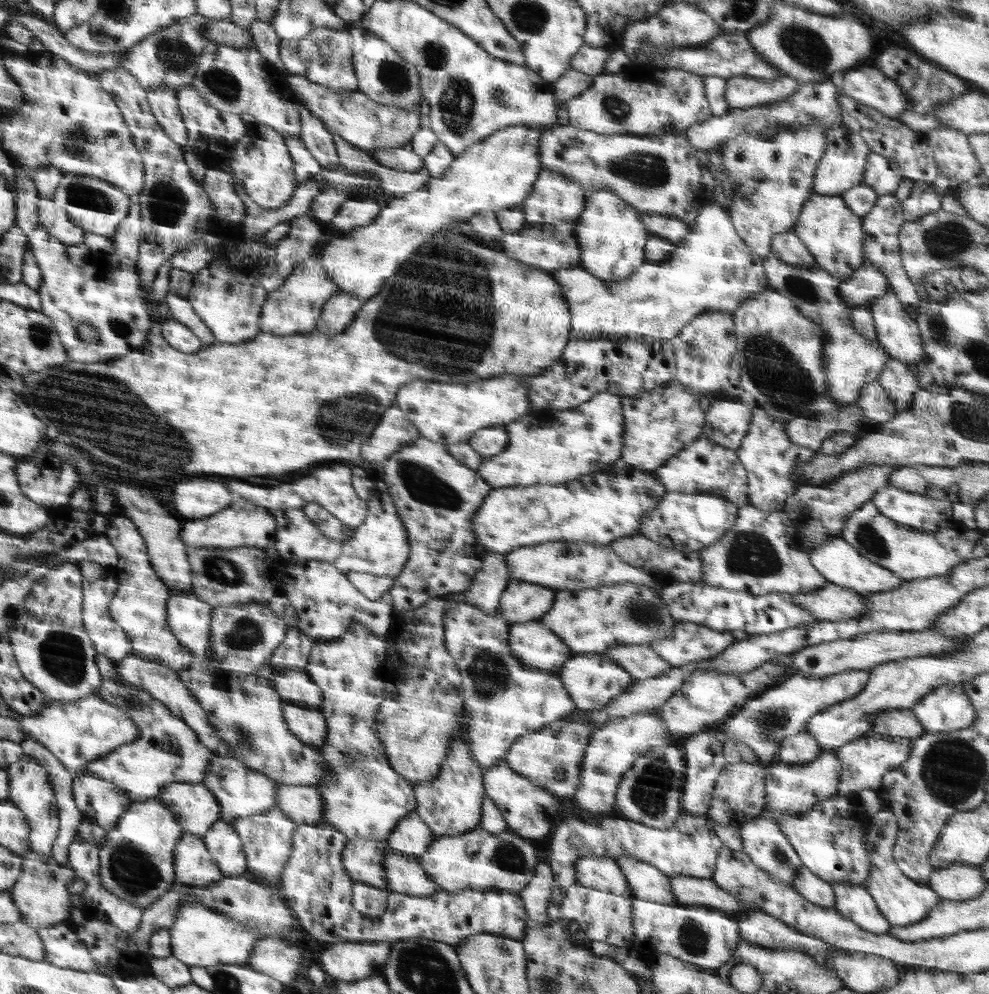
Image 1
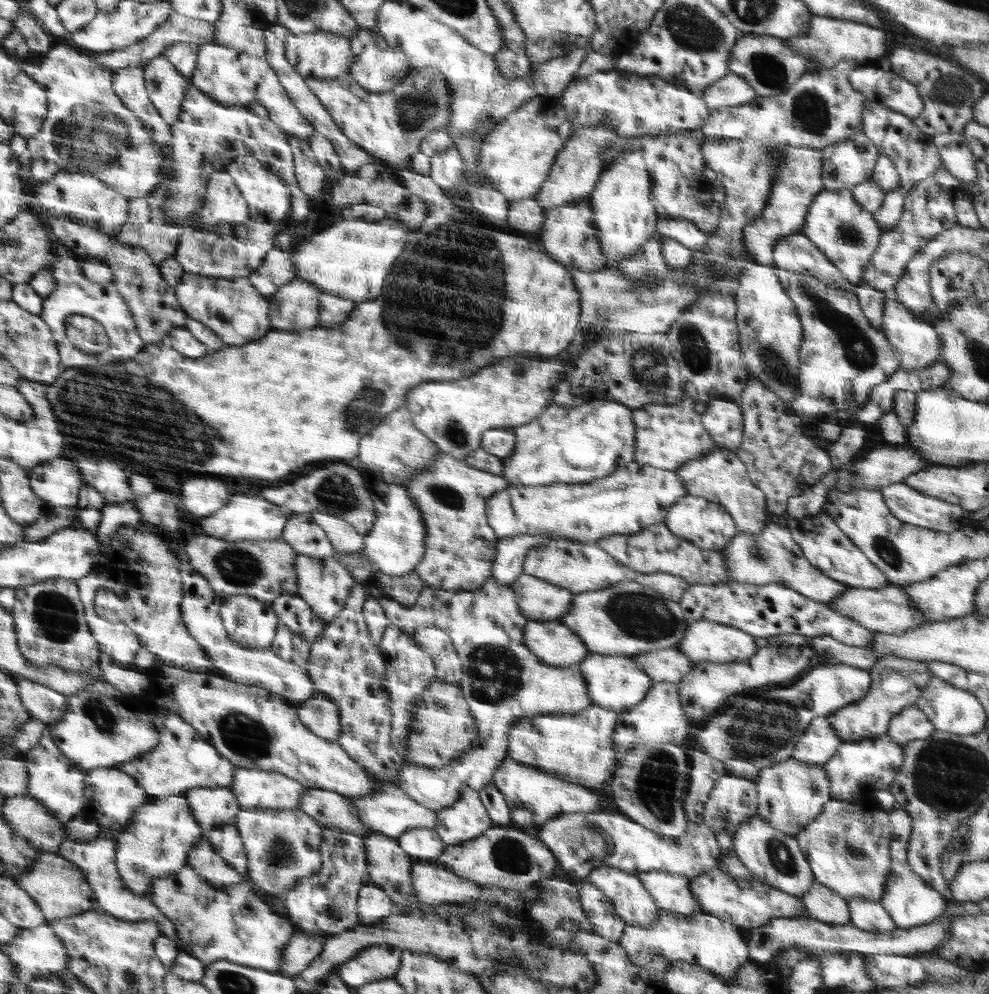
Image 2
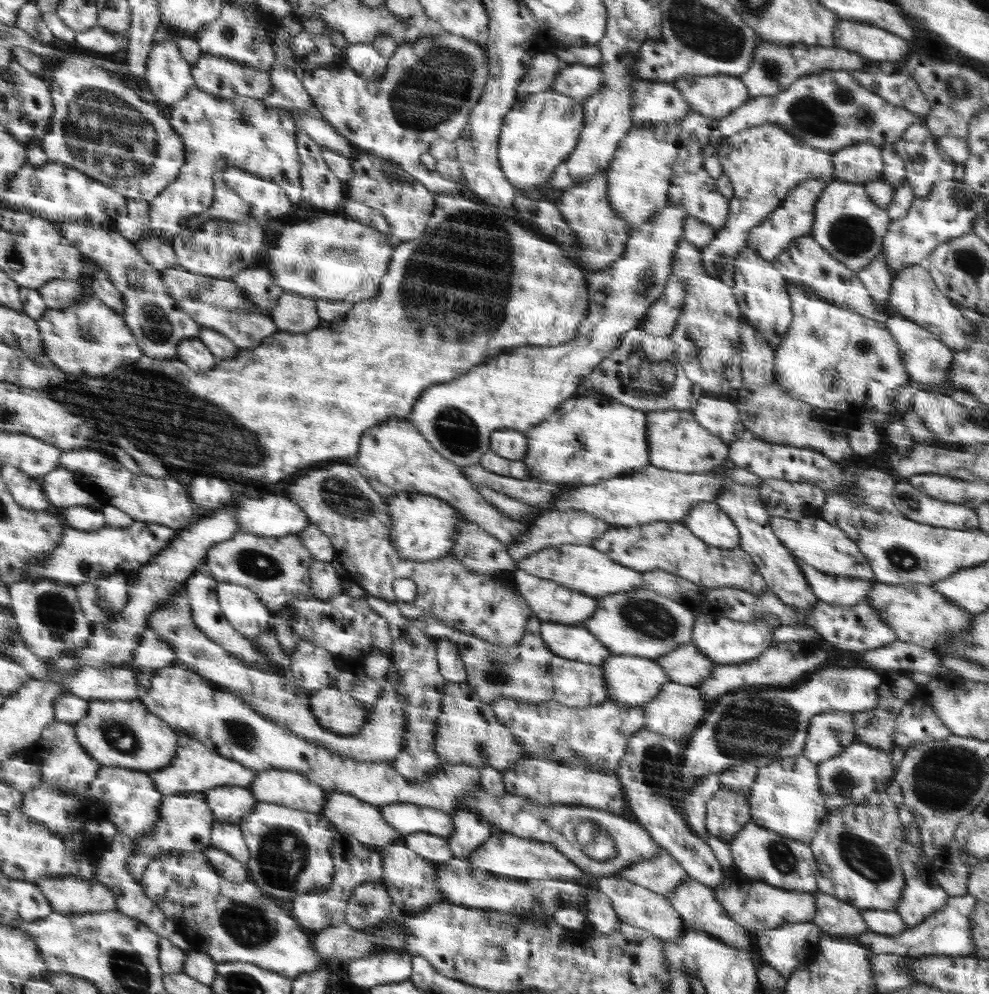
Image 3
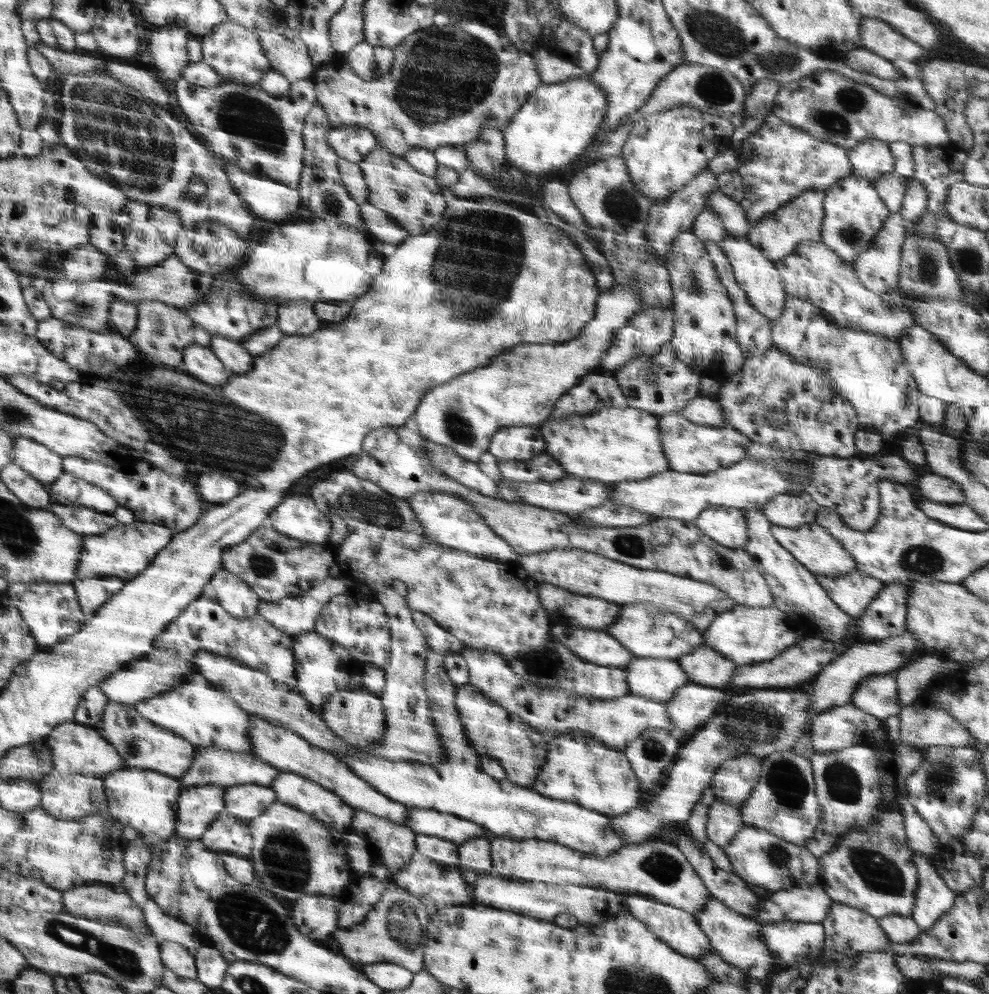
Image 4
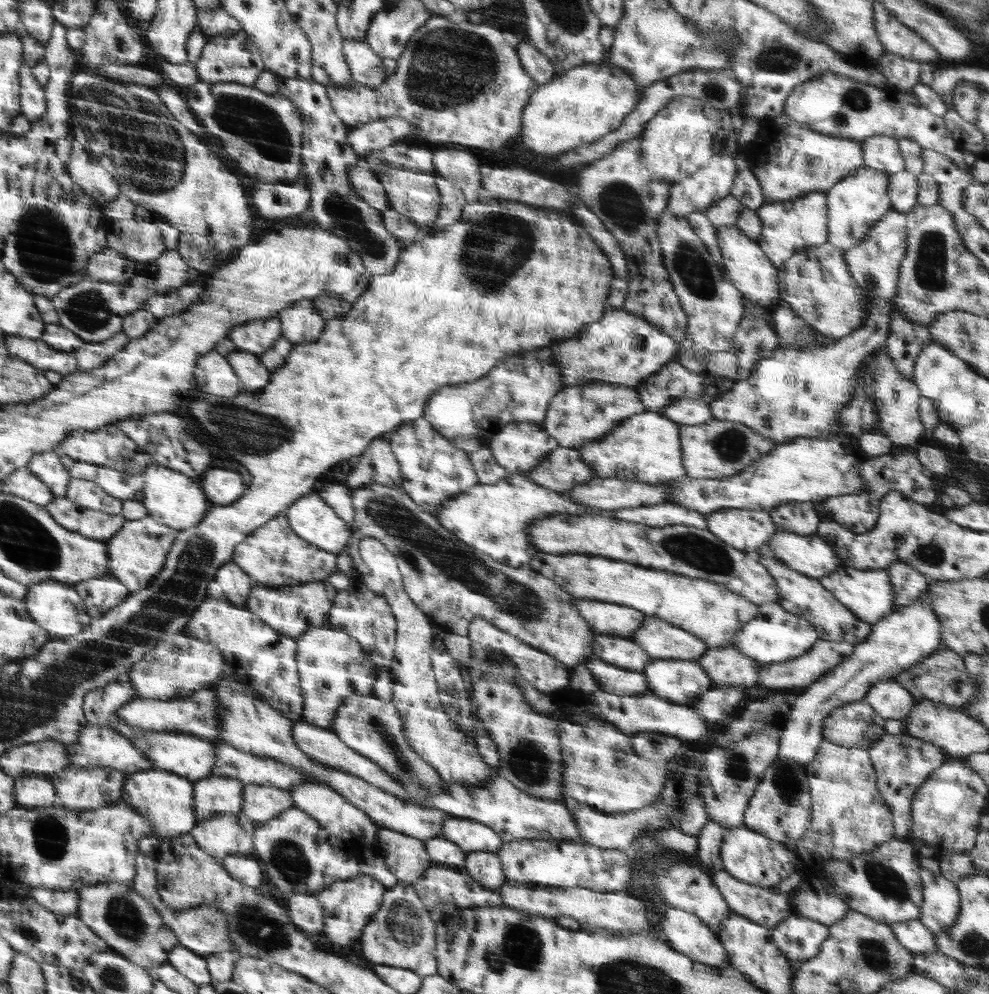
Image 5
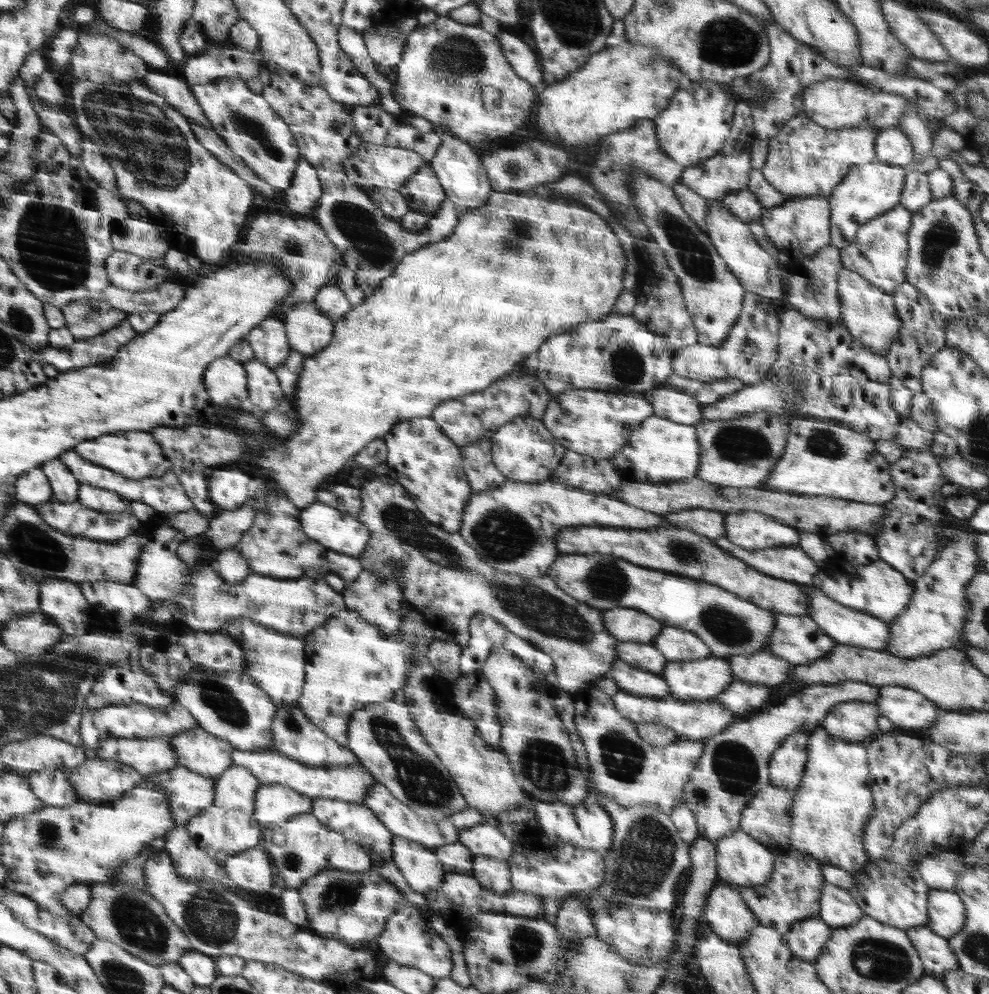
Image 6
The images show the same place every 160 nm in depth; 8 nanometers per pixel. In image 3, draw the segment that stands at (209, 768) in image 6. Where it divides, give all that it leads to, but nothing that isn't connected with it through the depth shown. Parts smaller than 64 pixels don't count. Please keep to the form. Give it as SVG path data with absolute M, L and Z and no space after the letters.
M89 700L89 713L84 720L74 724L82 747L94 759L98 759L101 767L122 767L124 769L139 769L153 771L163 769L175 760L179 736L170 726L158 716L151 714L141 701L130 700Z

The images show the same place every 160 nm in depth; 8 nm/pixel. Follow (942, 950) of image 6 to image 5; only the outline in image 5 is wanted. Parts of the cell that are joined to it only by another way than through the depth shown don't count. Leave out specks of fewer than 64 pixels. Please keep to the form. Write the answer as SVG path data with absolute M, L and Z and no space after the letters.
M919 919L890 923L889 925L896 935L896 941L914 954L935 953L937 951L935 933L926 928Z

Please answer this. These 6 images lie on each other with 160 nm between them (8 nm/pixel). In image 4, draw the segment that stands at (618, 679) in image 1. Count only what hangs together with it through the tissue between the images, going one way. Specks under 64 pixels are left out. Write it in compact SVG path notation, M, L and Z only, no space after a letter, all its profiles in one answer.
M638 657L623 670L629 676L630 693L655 702L668 702L680 689L691 684L691 676L674 659Z

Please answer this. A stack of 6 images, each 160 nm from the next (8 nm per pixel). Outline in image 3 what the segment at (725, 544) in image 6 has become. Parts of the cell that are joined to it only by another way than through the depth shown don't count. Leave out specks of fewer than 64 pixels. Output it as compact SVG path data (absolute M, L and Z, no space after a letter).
M771 516L771 527L778 540L806 564L817 568L820 572L837 577L861 578L874 580L874 573L867 558L862 554L856 542L837 526L822 520L819 516L789 519L781 516Z

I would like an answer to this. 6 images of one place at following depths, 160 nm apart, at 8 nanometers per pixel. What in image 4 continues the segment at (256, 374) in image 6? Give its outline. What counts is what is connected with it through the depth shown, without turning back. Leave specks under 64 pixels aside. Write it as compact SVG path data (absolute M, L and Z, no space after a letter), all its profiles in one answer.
M211 335L208 346L223 361L226 368L234 370L236 374L244 374L252 368L252 356L242 348L238 341L227 339L222 335Z

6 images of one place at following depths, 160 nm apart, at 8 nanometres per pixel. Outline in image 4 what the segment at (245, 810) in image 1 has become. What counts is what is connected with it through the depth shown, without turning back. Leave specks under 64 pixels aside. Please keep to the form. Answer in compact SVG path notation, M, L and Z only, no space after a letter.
M283 771L270 784L270 788L276 792L277 802L295 807L300 812L309 814L313 819L334 827L340 834L352 832L350 826L354 824L356 809L320 783L312 782L312 779L307 779L303 775Z

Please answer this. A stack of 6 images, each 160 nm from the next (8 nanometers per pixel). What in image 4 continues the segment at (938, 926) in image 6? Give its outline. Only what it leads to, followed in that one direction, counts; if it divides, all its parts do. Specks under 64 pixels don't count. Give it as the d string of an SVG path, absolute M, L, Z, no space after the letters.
M915 854L913 863L917 870L918 886L909 916L921 929L927 929L952 908L958 894L946 886L928 859Z

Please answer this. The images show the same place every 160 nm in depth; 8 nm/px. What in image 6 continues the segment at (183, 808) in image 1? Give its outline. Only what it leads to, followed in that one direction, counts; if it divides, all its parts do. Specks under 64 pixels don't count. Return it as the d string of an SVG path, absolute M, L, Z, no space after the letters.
M264 785L258 792L254 817L262 826L286 822L302 813L310 813L315 800L283 785Z

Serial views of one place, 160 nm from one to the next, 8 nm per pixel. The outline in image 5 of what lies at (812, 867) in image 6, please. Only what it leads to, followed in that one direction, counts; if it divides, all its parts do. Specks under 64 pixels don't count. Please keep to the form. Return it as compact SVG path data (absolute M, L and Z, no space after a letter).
M723 868L717 871L710 870L709 875L735 914L769 929L795 914L791 905L792 892L774 893L772 888L748 884L730 876Z

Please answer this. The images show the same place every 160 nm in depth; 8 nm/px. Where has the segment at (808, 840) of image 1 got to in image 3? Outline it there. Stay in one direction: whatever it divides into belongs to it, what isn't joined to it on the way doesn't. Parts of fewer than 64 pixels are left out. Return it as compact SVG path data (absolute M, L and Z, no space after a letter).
M885 780L885 782L878 786L878 789L872 795L870 801L860 805L858 808L855 806L848 806L848 808L835 810L835 812L828 812L827 817L824 818L823 823L816 829L816 834L812 837L812 840L808 844L813 852L814 858L816 859L818 869L817 891L850 903L859 909L880 909L894 911L898 899L902 896L902 889L904 886L906 886L904 873L899 865L899 850L902 846L904 838L903 826L899 819L899 806L892 802L892 800L890 800L888 797L888 794L886 793L886 784L888 784L888 780Z

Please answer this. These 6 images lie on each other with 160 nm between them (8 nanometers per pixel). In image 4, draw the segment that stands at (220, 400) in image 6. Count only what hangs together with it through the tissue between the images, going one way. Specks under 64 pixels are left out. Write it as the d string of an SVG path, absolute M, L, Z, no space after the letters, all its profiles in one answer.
M190 345L184 349L181 367L192 378L212 386L226 384L232 376L232 370L226 368L214 351L202 345Z

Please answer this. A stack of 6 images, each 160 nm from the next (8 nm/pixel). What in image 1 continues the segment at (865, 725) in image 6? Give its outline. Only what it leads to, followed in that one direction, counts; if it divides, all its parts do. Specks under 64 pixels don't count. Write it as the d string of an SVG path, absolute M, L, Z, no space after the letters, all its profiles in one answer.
M803 731L796 736L788 737L781 742L775 762L782 764L798 765L807 763L825 752L823 747L808 732Z

